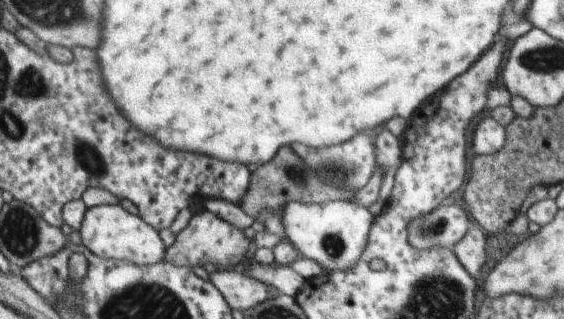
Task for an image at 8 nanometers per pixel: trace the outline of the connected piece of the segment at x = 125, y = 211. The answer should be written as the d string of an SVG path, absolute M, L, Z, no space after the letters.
M125 203L90 208L80 232L84 244L100 257L109 260L153 265L166 257L166 243L160 235L160 230L150 225L142 215L132 213Z

